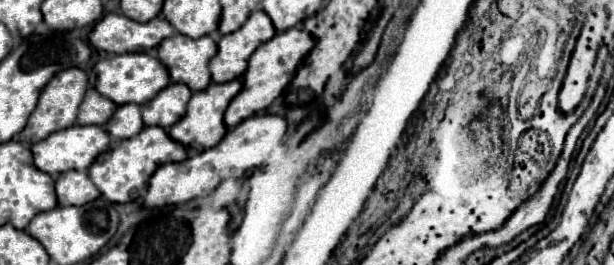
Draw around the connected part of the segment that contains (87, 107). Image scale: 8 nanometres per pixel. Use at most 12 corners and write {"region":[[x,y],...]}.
{"region":[[90,88],[80,104],[78,124],[102,126],[116,104]]}

